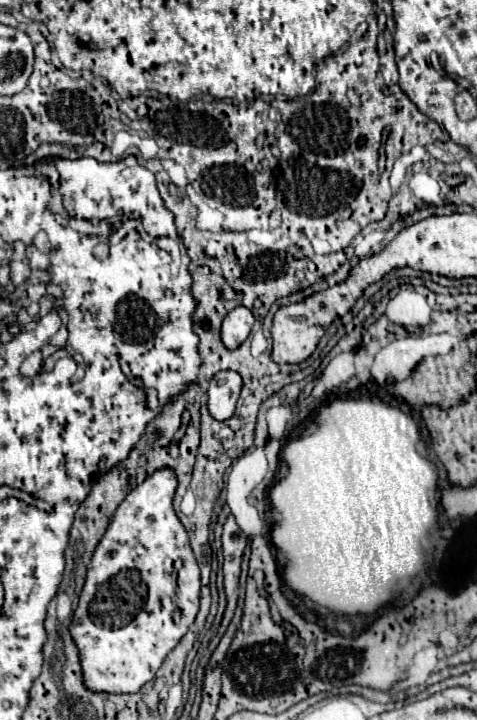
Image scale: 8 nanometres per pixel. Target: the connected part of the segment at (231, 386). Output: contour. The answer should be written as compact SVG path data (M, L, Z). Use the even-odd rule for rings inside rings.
M220 371L212 377L210 381L210 389L208 389L208 409L212 413L212 417L216 417L218 421L226 421L234 415L236 411L236 401L240 397L242 391L242 377L236 371Z

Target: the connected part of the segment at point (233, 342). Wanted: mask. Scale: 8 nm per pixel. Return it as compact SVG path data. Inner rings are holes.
M240 305L236 309L232 309L224 323L222 323L222 341L228 349L238 349L246 337L250 335L252 331L252 325L254 325L254 315L248 307Z

